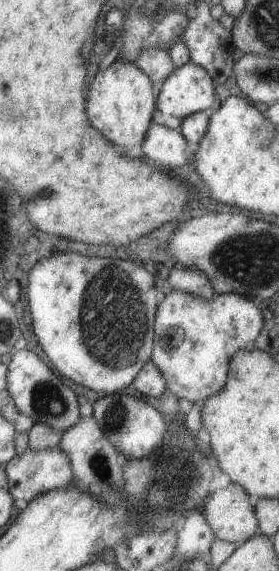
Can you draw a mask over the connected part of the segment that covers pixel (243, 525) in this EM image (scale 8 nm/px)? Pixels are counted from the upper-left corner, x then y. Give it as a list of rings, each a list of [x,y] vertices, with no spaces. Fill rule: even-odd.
[[[232,481],[209,494],[200,511],[215,538],[223,542],[239,546],[258,528],[252,499]]]

